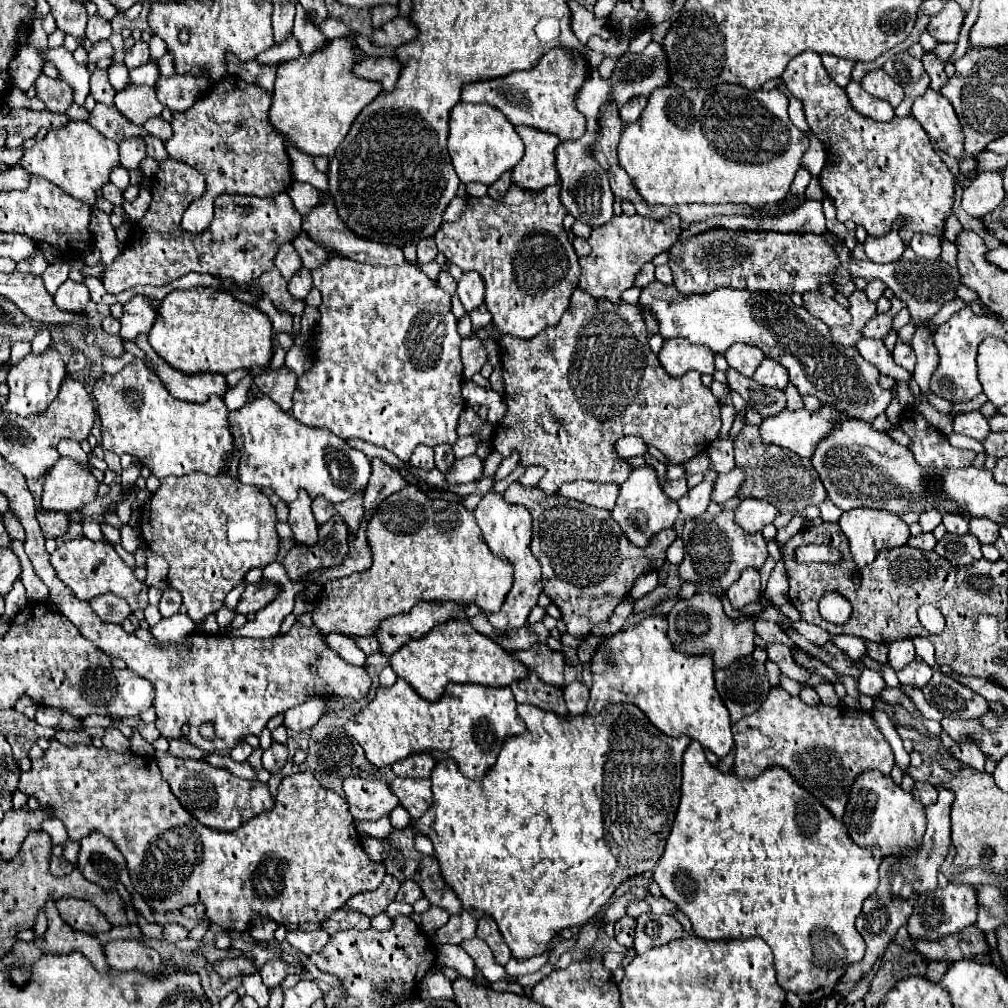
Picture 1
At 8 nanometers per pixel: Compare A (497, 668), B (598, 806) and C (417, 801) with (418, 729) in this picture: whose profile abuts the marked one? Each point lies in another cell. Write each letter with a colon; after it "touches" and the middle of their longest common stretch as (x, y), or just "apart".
A: touches (446, 685)
B: touches (496, 757)
C: touches (413, 777)

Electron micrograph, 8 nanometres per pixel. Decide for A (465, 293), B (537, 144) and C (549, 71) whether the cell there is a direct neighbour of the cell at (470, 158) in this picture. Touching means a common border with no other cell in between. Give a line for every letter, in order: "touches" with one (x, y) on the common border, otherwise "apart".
A: apart
B: touches (523, 146)
C: touches (493, 107)

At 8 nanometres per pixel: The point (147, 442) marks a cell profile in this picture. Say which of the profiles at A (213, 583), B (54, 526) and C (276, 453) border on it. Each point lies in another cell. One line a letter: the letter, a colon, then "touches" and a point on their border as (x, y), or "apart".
A: touches (198, 471)
B: apart
C: touches (228, 427)

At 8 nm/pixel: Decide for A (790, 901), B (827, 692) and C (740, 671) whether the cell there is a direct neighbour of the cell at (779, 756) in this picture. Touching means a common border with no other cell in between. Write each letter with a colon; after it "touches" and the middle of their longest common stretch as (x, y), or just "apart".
A: touches (797, 783)
B: touches (828, 705)
C: touches (755, 710)

